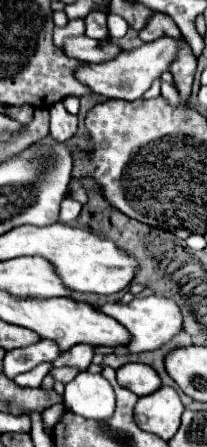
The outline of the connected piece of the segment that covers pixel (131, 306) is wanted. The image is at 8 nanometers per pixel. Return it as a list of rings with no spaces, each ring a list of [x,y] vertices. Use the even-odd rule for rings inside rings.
[[[150,295],[150,297],[136,297],[130,303],[104,303],[98,307],[104,315],[116,319],[120,325],[124,325],[130,333],[130,341],[126,345],[128,353],[144,353],[154,351],[166,341],[170,341],[176,333],[182,331],[182,315],[174,301],[162,297],[162,295]]]

